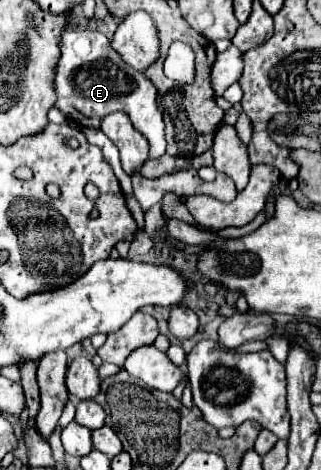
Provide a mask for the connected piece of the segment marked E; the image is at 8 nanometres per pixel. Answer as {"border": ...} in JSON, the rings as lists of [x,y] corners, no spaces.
{"border":[[[66,30],[60,38],[60,58],[56,64],[56,76],[54,76],[54,88],[56,88],[56,108],[64,112],[66,116],[72,116],[74,122],[80,126],[94,126],[100,128],[100,122],[106,114],[112,112],[126,112],[138,132],[146,136],[150,142],[150,158],[160,158],[166,152],[166,140],[164,140],[164,122],[162,114],[156,104],[156,88],[154,84],[142,74],[134,72],[134,68],[126,66],[124,60],[118,56],[118,52],[110,46],[110,40],[96,30]]]}

